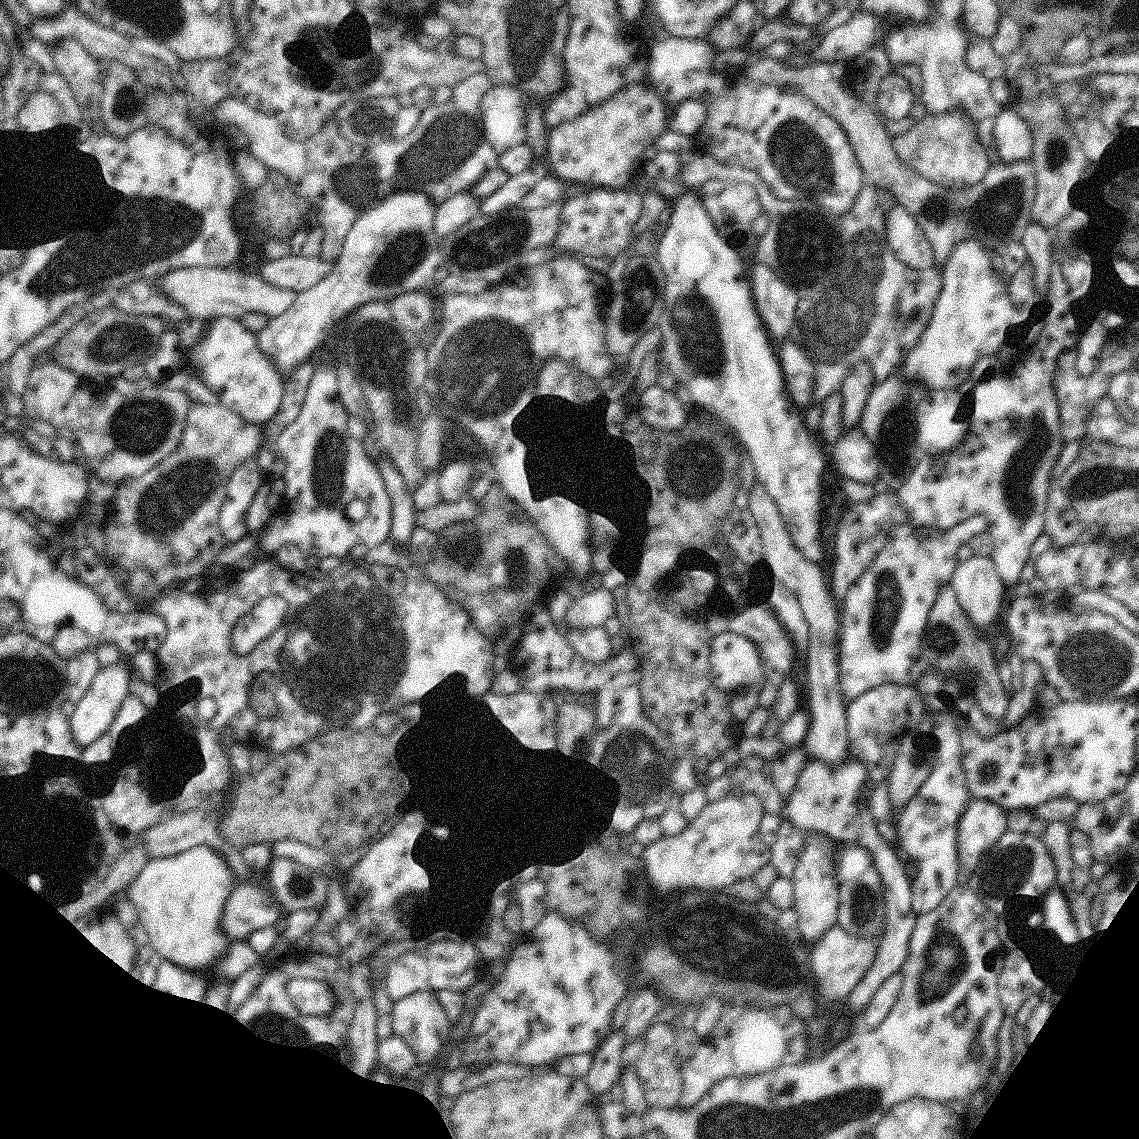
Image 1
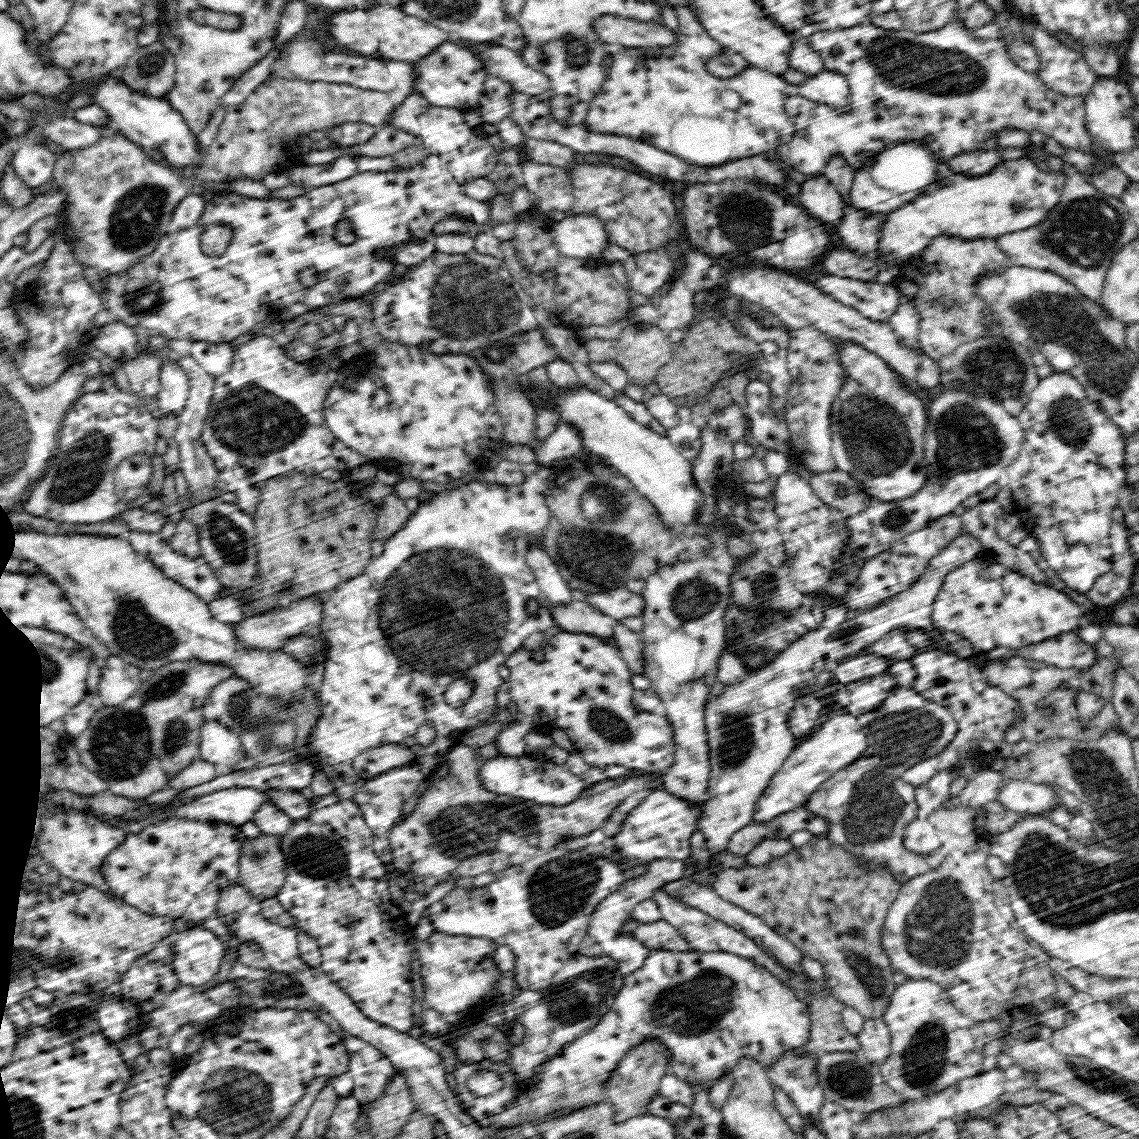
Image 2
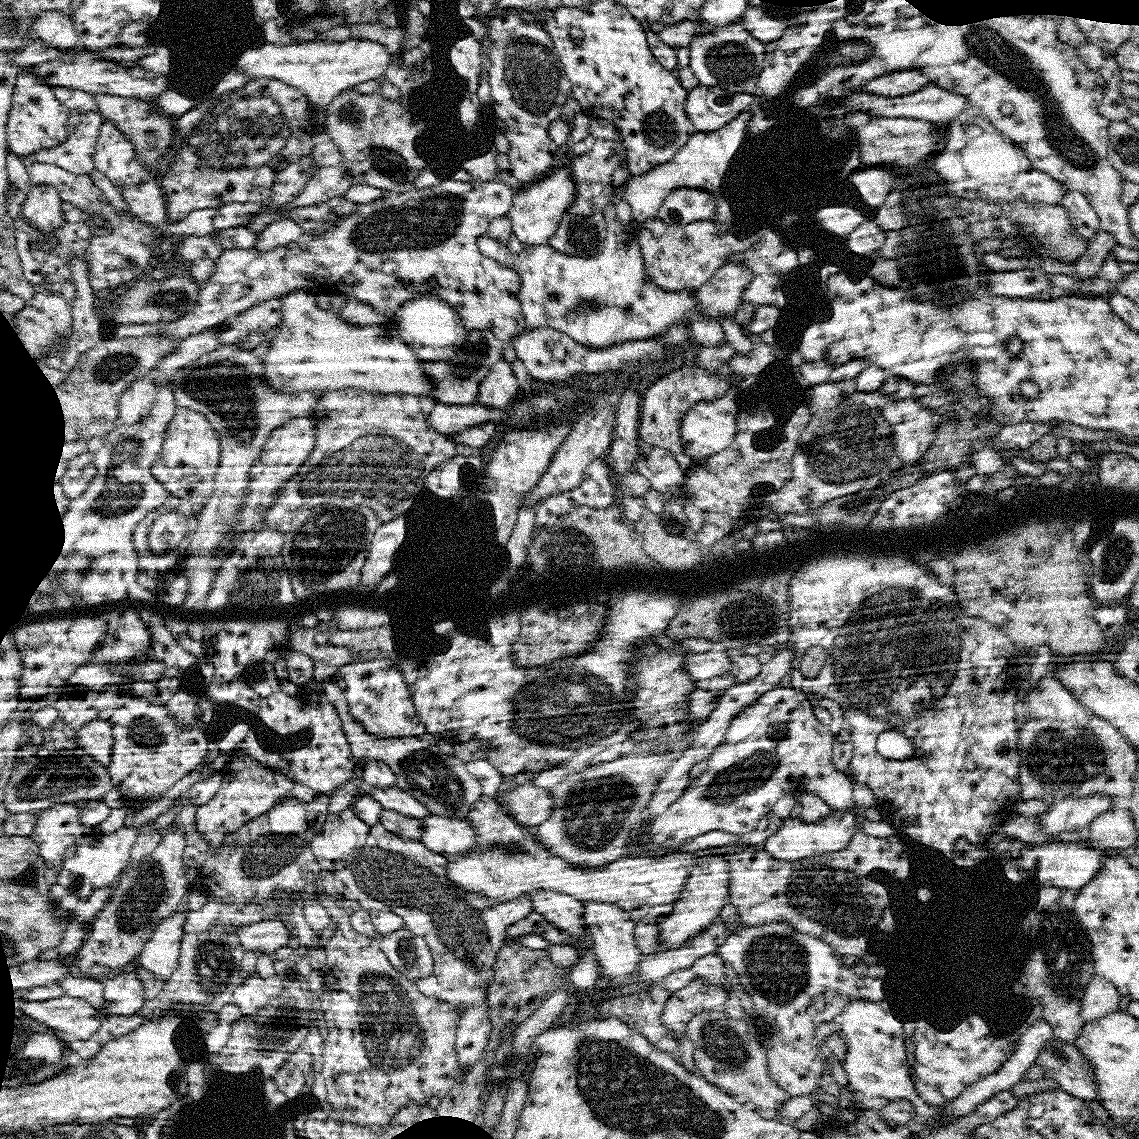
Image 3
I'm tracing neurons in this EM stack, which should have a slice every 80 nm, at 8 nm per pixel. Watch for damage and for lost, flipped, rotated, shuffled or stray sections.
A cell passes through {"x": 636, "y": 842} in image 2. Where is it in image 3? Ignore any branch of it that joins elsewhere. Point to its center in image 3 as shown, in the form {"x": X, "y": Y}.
{"x": 503, "y": 865}

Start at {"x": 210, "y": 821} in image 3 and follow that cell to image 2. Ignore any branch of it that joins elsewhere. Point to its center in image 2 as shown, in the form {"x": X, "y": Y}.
{"x": 1068, "y": 651}

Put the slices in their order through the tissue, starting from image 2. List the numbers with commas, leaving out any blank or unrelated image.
2, 3, 1

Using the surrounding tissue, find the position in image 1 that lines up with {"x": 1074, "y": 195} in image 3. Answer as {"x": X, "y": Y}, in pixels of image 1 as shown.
{"x": 685, "y": 1095}

